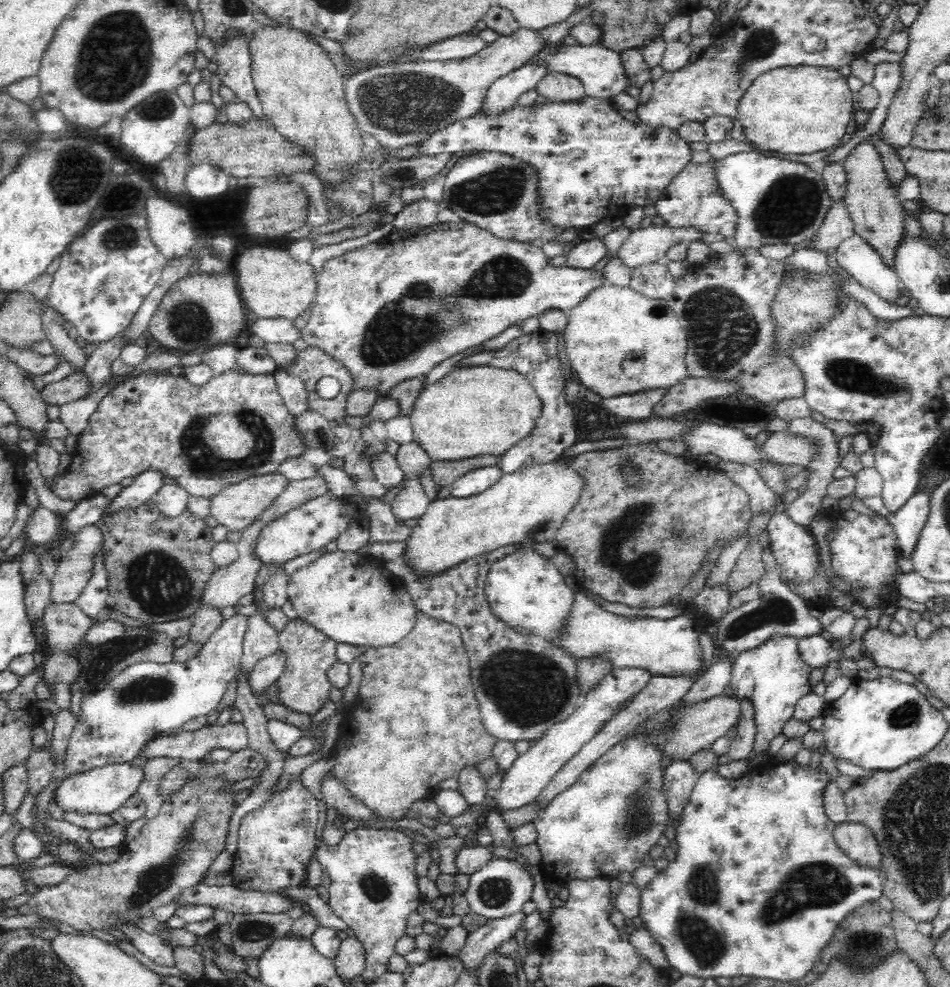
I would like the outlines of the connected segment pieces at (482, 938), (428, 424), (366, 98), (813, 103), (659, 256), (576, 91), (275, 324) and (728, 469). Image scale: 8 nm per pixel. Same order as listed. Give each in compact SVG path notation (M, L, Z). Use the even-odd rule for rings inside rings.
M518 910L518 912L512 912L502 918L490 918L484 926L470 932L464 950L458 954L464 960L466 968L478 970L484 964L486 956L490 956L506 940L514 938L514 934L520 928L524 918L526 918L526 914L522 910Z
M470 368L456 374L444 376L440 382L426 386L420 394L414 412L410 414L414 444L420 446L432 462L452 462L462 458L472 458L480 454L506 454L514 444L518 444L540 418L540 398L536 388L518 372L500 368Z
M516 28L514 34L500 36L494 44L488 44L488 48L472 58L372 68L344 82L346 104L358 122L360 132L368 132L368 136L374 136L384 148L402 150L420 144L422 136L432 136L458 120L482 112L488 88L502 76L508 76L538 58L548 46L550 44L542 32Z
M796 66L796 68L778 68L762 74L754 80L750 90L746 90L740 100L738 118L742 120L744 134L750 142L754 142L762 152L780 152L780 154L828 154L832 148L844 138L846 126L854 120L856 102L852 98L852 88L848 78L838 74L836 68L830 66Z
M650 226L634 230L624 246L618 250L618 258L630 270L644 264L644 262L664 262L664 252L672 244L680 242L700 242L708 234L700 226Z
M550 72L548 76L542 78L542 82L536 86L538 94L542 94L548 102L558 102L558 100L580 100L586 96L586 86L580 78L570 76L566 72Z
M256 318L252 326L246 326L246 328L252 330L252 338L258 336L264 344L294 344L298 338L302 338L302 334L286 318Z
M718 462L716 472L724 476L726 480L734 482L736 486L744 488L750 494L750 506L752 512L764 510L772 504L774 500L774 490L762 480L762 476L754 470L754 466L748 464L738 464L738 462Z

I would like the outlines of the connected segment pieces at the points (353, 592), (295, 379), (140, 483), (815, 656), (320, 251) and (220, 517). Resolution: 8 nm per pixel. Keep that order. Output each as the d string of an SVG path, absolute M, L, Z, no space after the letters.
M326 552L306 568L288 576L286 602L298 612L298 620L306 622L326 638L338 644L388 648L404 638L418 626L418 608L408 594L402 580L392 574L384 562L372 556L350 552Z
M280 366L272 374L276 376L276 382L278 382L278 388L280 388L280 396L282 396L284 404L286 404L286 408L296 418L300 414L308 412L310 406L308 406L308 388L306 388L306 382L300 376L294 376L286 368L280 368Z
M148 468L148 470L140 472L134 478L134 484L122 490L122 494L116 498L114 506L108 512L124 508L124 506L138 506L138 504L150 500L164 486L166 476L168 474L164 470L156 470L156 468Z
M810 636L810 638L802 638L798 642L800 646L800 656L802 660L812 666L814 670L824 670L830 664L838 662L842 658L840 650L832 648L832 642L828 642L822 636Z
M386 220L384 226L374 226L374 228L372 228L368 234L364 234L364 236L356 236L356 238L350 238L350 240L342 240L342 242L338 242L338 244L314 248L312 258L310 258L308 262L314 264L318 272L322 272L322 262L324 262L326 258L346 254L348 250L356 250L356 248L360 248L360 246L364 246L364 244L370 244L370 242L374 242L374 240L380 240L380 238L392 234L394 230L396 230L396 226L394 226L390 220Z
M266 474L266 476L254 476L246 478L242 482L224 486L210 498L210 514L228 528L228 532L242 532L246 526L252 524L252 520L264 512L290 484L290 480L284 474Z

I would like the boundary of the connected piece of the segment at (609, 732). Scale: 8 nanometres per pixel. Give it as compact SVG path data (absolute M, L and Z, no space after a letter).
M700 632L700 636L698 636L700 660L698 660L698 666L696 666L690 674L686 674L686 676L684 676L684 674L680 674L680 676L674 676L674 674L672 674L672 676L664 676L664 674L654 676L654 678L644 686L644 690L636 694L634 702L632 702L628 708L624 708L622 712L618 712L616 716L612 716L612 718L598 730L598 734L596 734L592 740L588 740L588 742L580 748L580 752L574 754L574 758L570 758L568 764L566 764L558 774L554 774L552 782L550 782L550 784L542 790L542 794L534 800L532 806L534 806L536 816L542 814L542 812L546 812L548 806L550 806L562 792L566 792L570 786L574 786L574 784L578 782L578 778L580 778L586 770L590 770L590 766L594 766L594 762L598 762L598 758L602 758L602 756L604 756L606 752L610 752L618 742L622 742L624 734L630 732L630 730L634 730L636 722L642 722L646 716L654 714L656 710L662 710L662 708L666 708L666 706L670 708L670 706L682 702L682 700L686 698L686 694L690 692L690 688L694 686L694 682L696 682L702 674L706 674L706 670L714 664L714 652L716 652L714 642L716 642L716 634L712 634L712 632Z

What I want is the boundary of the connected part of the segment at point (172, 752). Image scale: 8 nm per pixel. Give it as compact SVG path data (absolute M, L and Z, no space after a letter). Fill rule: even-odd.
M230 722L230 724L214 724L214 726L206 726L202 730L196 732L180 732L180 734L170 734L170 736L162 736L162 738L154 738L146 744L146 748L142 750L144 758L178 758L178 760L204 760L206 754L214 752L214 750L230 750L230 752L240 752L244 748L248 748L250 742L250 734L246 724L238 724L238 722Z

